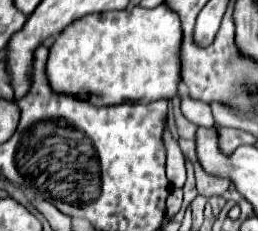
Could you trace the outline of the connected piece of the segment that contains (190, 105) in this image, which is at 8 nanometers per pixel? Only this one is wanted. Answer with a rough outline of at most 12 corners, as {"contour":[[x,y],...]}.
{"contour":[[182,95],[182,115],[198,127],[212,127],[208,103]]}

